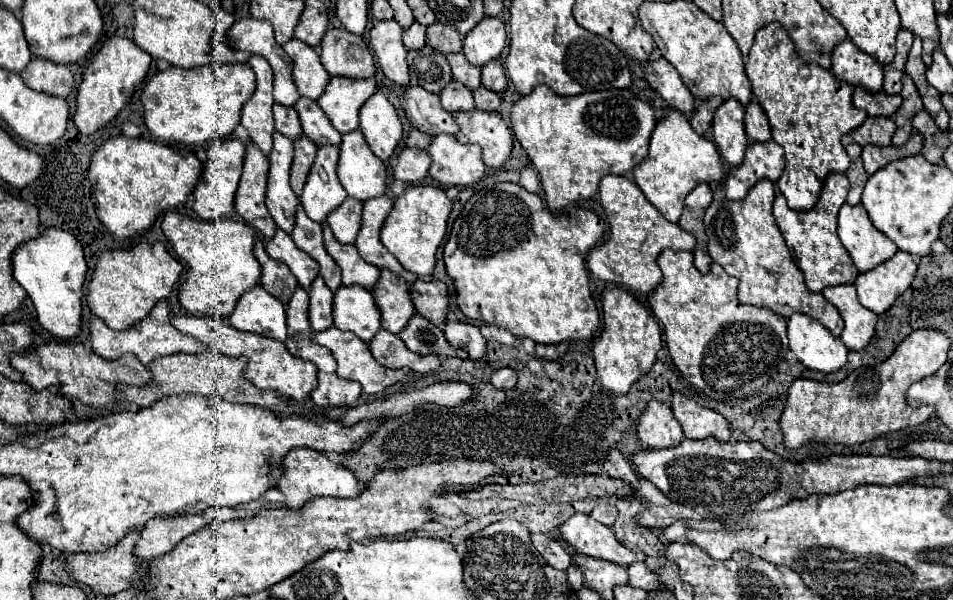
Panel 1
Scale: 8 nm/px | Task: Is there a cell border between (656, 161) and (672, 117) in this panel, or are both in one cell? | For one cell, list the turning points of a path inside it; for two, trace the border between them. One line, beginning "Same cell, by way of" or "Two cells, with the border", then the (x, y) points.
Same cell, by way of (669, 156)

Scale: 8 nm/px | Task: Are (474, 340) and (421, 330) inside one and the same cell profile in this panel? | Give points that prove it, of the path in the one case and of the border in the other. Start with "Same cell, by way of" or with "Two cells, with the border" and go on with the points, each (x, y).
Two cells, with the border (443, 326), (443, 332), (447, 337), (448, 343), (456, 349), (464, 349), (465, 352), (468, 352), (469, 358)

